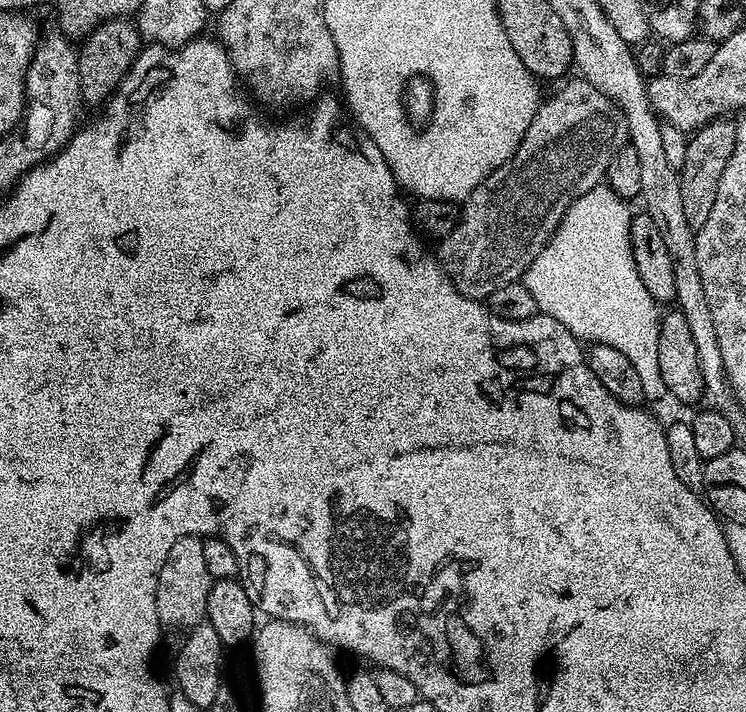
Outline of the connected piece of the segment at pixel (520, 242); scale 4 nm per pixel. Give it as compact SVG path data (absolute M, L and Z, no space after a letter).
M583 78L569 79L567 82L561 83L560 88L552 97L545 99L540 105L540 109L534 114L534 118L530 122L530 126L526 130L526 134L522 138L522 142L517 146L516 153L512 158L504 163L498 170L494 170L489 174L476 189L468 195L468 199L463 201L460 208L460 221L456 223L456 228L449 236L443 237L439 241L440 252L438 251L438 259L440 265L443 266L448 277L452 280L452 285L458 289L462 295L469 296L472 300L481 302L487 301L490 294L494 294L494 290L499 290L501 286L510 286L517 283L527 272L528 268L542 254L542 250L551 240L552 235L556 233L556 228L562 222L562 218L568 213L568 207L572 205L578 198L582 198L582 194L586 194L591 188L601 187L602 181L607 177L608 167L614 158L614 154L618 154L618 150L625 147L629 143L628 139L628 123L622 114L622 110L613 100L606 98L606 94L602 94L602 90L598 90L594 86L590 86L590 82L586 82Z

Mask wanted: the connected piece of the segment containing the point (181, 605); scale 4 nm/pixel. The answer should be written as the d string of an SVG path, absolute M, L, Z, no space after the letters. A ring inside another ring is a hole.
M183 536L170 546L170 554L160 571L160 589L156 591L156 609L161 625L168 628L191 630L197 624L205 623L208 614L208 599L214 583L206 570L203 556L204 540L199 536Z

